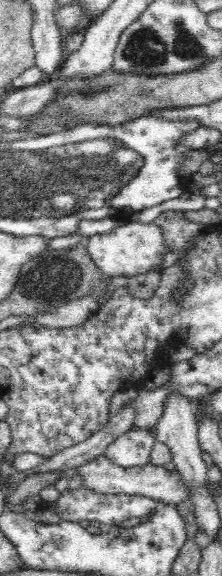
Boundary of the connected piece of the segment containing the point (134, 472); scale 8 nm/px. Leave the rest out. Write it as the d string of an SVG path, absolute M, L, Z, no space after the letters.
M99 455L81 465L78 474L82 477L84 488L95 493L141 495L159 501L162 506L177 505L180 501L188 499L188 485L183 483L179 472L176 469L169 471L163 465L153 465L151 462L142 466L121 467L107 459L106 455Z

